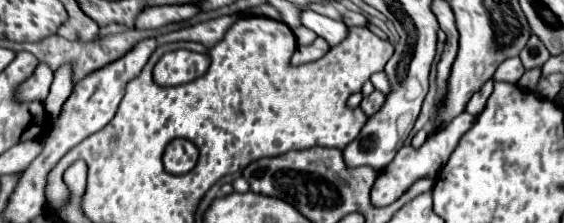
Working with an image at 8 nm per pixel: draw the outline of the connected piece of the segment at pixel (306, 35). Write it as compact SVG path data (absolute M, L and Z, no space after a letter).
M301 25L299 29L295 29L295 31L293 31L293 35L297 37L297 43L299 43L299 45L311 45L311 43L315 41L315 37L317 37L313 31L305 29L303 25Z

